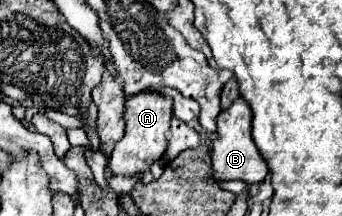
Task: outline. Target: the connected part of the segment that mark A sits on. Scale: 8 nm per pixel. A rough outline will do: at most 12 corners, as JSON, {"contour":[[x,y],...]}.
{"contour":[[144,90],[126,100],[126,134],[108,168],[136,176],[160,160],[172,98]]}

